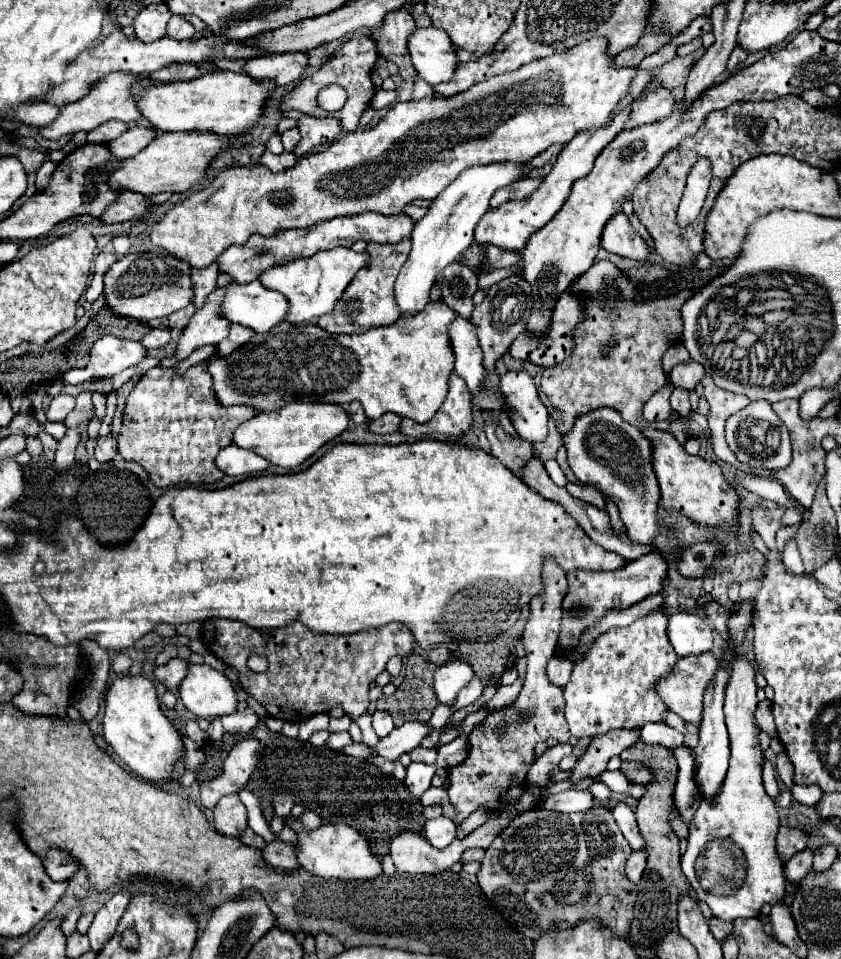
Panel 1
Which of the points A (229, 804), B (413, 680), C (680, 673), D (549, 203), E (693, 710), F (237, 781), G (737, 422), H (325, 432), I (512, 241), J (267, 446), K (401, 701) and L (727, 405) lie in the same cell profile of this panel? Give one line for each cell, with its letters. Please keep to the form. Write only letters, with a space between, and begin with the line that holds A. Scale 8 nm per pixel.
A
B K
C E
D I
F
G
H J
L

